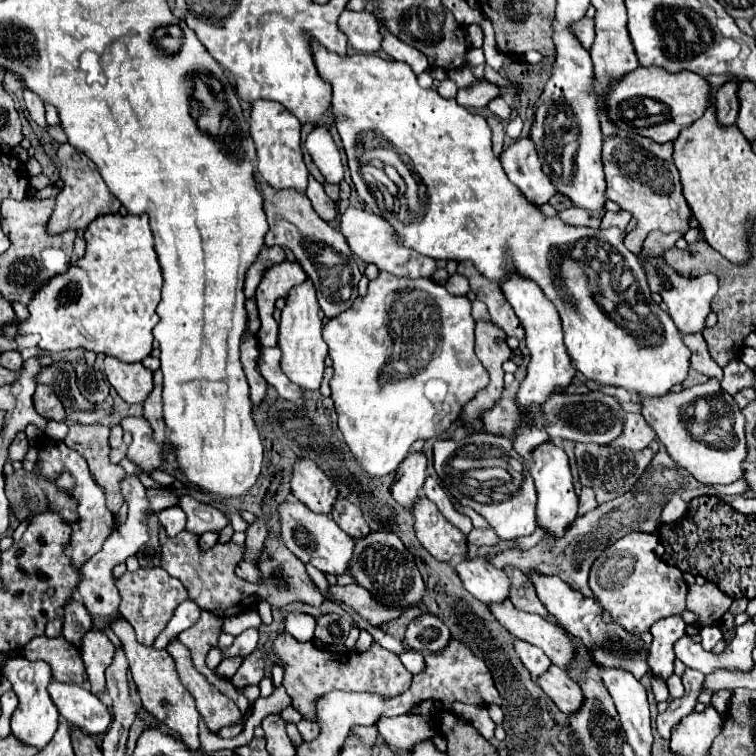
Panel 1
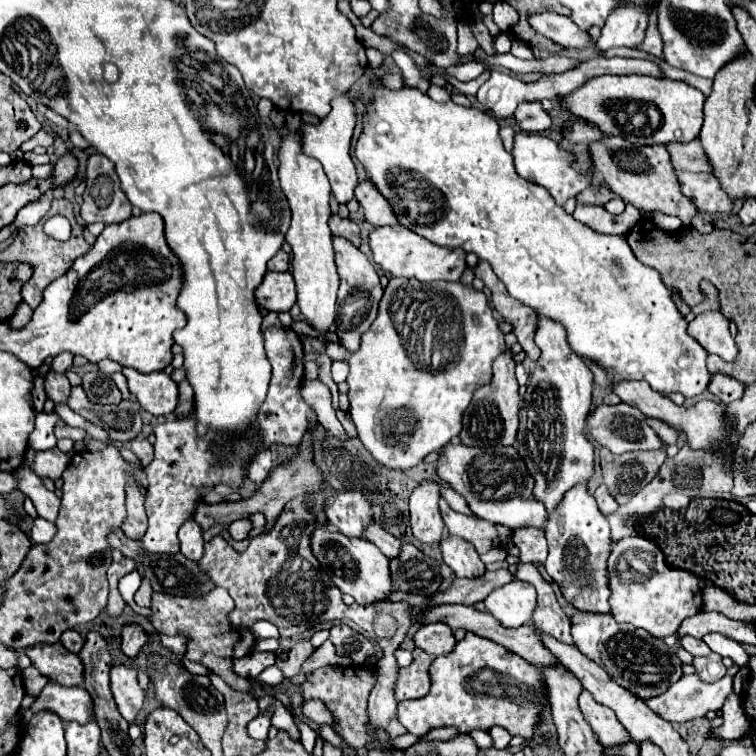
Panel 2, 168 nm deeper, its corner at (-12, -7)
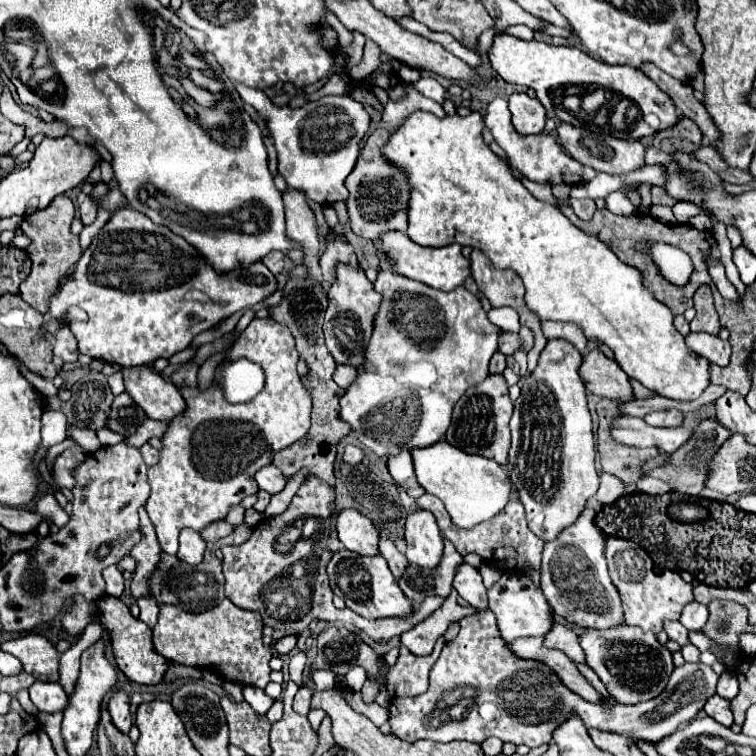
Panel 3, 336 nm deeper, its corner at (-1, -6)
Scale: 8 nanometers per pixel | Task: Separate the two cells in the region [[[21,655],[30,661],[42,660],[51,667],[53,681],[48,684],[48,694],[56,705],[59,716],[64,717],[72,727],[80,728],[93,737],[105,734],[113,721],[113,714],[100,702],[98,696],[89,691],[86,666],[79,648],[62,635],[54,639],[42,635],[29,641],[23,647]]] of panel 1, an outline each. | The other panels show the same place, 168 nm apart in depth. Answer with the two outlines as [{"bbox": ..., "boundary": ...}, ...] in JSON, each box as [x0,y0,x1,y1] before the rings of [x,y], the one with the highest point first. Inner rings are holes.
[{"bbox":[23,635,88,685],"boundary":[[[42,635],[23,647],[23,657],[30,661],[42,660],[51,667],[52,678],[65,684],[88,685],[86,666],[79,648],[62,635],[54,639]]]},{"bbox":[48,681,113,737],"boundary":[[[51,681],[48,684],[48,694],[56,705],[59,716],[64,717],[72,727],[80,728],[93,737],[105,734],[113,721],[113,714],[98,699],[98,696],[89,691],[88,685],[65,684],[58,681]]]}]

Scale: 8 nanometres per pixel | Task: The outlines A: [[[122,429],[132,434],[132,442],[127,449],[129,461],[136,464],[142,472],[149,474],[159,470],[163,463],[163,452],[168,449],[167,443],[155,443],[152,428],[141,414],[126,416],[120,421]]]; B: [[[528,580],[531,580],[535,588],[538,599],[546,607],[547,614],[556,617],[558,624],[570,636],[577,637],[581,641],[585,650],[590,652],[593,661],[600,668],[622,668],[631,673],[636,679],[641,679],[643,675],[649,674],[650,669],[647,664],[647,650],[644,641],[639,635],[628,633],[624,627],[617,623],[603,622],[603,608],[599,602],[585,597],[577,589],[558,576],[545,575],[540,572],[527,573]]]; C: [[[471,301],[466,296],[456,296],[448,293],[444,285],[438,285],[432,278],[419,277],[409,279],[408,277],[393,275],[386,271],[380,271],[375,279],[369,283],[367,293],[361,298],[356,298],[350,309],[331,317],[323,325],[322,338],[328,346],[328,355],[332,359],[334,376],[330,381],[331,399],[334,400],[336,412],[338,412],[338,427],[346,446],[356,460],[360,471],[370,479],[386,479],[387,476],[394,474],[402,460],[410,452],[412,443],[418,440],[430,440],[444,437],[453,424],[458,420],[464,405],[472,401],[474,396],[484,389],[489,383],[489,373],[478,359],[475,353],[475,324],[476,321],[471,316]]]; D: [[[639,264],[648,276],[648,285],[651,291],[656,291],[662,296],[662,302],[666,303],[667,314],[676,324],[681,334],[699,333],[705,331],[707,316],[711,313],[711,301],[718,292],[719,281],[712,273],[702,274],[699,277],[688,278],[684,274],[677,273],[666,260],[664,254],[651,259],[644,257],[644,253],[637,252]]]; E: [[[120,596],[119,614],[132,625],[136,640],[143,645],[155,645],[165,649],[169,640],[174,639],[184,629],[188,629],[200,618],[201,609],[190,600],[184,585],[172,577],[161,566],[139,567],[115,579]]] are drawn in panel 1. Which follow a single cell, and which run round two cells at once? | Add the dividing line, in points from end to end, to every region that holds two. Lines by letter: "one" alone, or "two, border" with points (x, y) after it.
A: one
B: one
C: one
D: one
E: two, border (189, 598), (186, 598), (173, 611), (164, 628), (153, 641), (153, 644)

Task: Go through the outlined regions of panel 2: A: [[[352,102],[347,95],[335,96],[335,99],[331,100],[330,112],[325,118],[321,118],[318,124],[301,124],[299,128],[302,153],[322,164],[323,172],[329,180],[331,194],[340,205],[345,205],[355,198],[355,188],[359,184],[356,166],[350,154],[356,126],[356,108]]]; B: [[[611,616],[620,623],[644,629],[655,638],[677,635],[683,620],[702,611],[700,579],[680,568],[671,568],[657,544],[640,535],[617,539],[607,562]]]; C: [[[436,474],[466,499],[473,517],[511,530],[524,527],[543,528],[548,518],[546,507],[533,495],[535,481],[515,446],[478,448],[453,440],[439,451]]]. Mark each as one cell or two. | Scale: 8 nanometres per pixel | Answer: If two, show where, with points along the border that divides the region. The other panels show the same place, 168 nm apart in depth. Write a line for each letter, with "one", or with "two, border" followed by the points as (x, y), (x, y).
A: one
B: one
C: one

